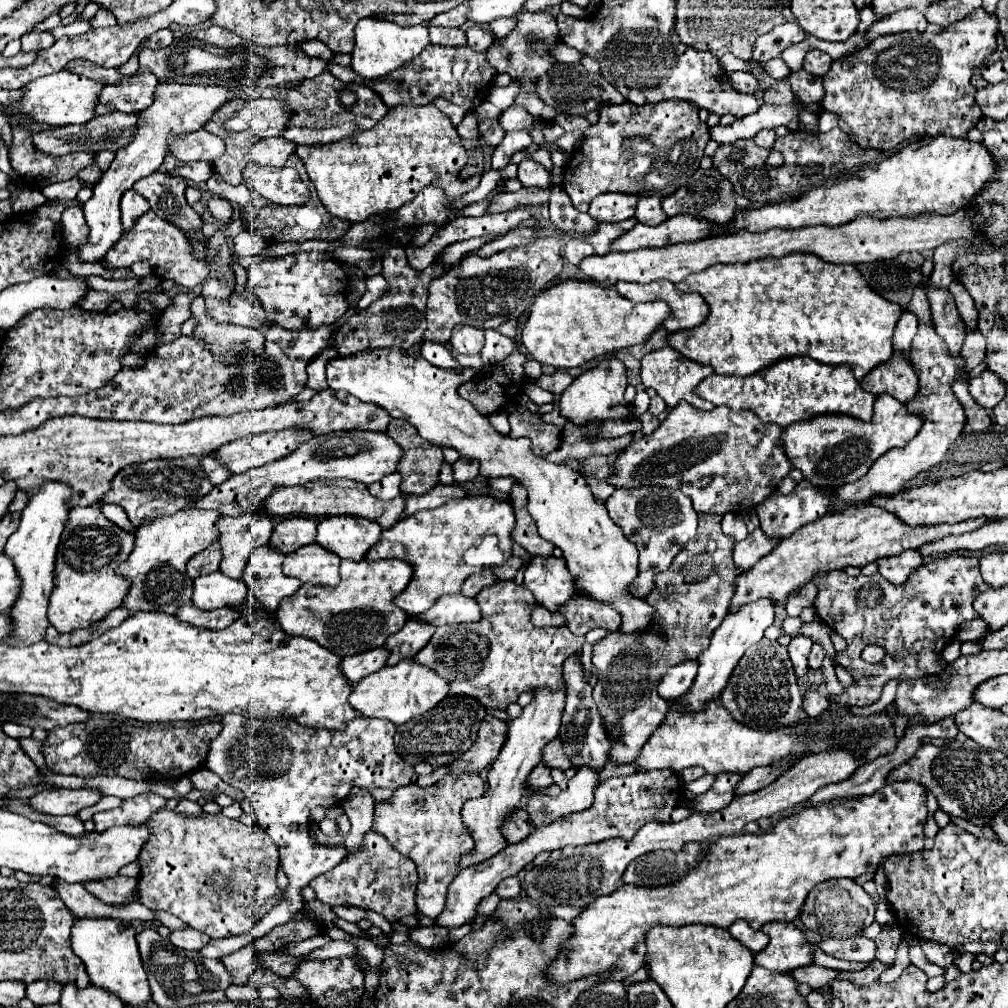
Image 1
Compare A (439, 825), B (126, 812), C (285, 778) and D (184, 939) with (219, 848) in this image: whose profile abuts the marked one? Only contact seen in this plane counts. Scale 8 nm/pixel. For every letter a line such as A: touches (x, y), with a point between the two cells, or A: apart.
A: apart
B: touches (154, 813)
C: touches (272, 842)
D: touches (199, 930)

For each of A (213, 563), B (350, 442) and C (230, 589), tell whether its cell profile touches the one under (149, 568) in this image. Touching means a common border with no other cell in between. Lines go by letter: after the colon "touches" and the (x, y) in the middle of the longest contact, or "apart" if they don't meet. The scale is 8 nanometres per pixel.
A: touches (194, 555)
B: touches (208, 508)
C: touches (192, 590)

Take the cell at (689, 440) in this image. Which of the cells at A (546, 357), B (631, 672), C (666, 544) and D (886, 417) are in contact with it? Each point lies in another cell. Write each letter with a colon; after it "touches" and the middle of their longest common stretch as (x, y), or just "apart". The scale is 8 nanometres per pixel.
A: apart
B: touches (710, 514)
C: touches (666, 486)
D: touches (784, 449)

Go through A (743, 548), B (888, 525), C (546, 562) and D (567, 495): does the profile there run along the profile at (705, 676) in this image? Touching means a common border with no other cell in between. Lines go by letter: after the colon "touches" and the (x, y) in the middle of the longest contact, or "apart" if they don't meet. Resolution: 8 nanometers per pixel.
A: apart
B: touches (754, 601)
C: apart
D: apart

